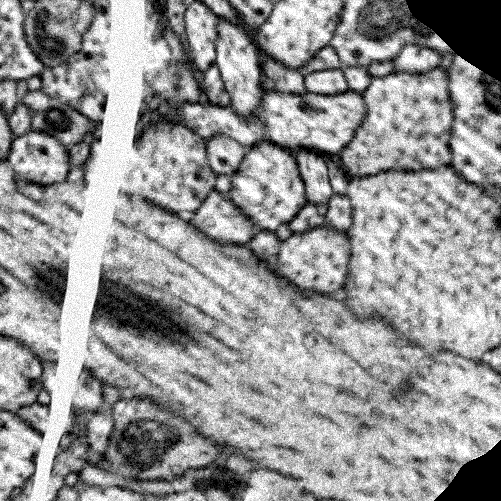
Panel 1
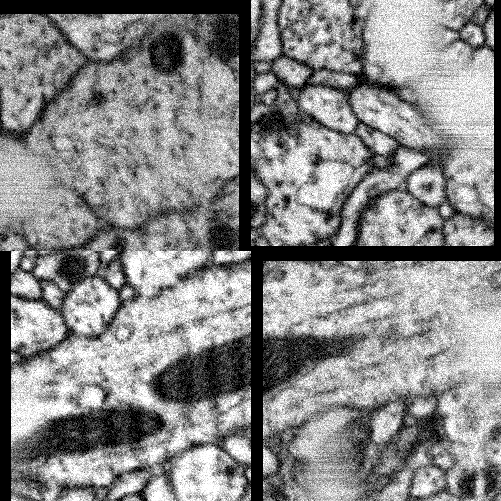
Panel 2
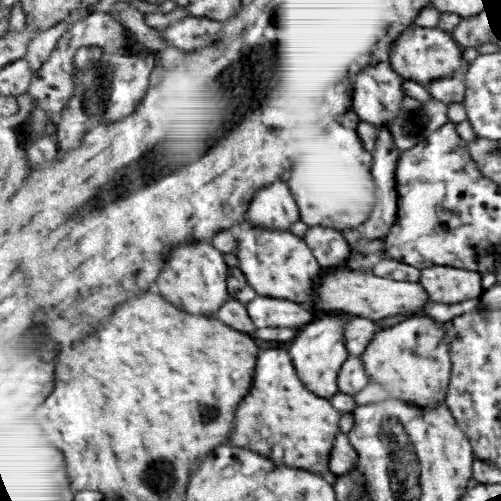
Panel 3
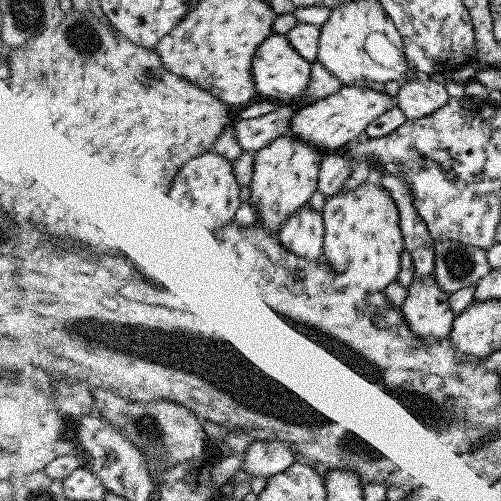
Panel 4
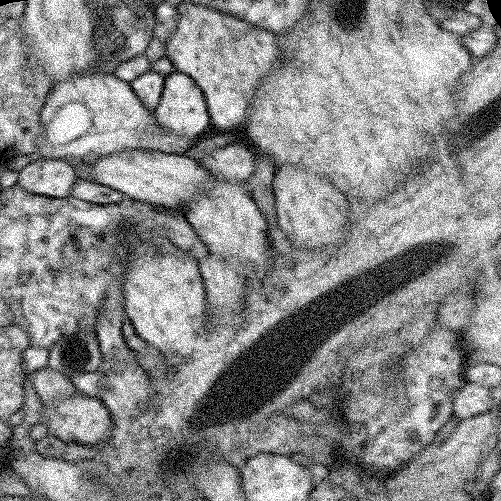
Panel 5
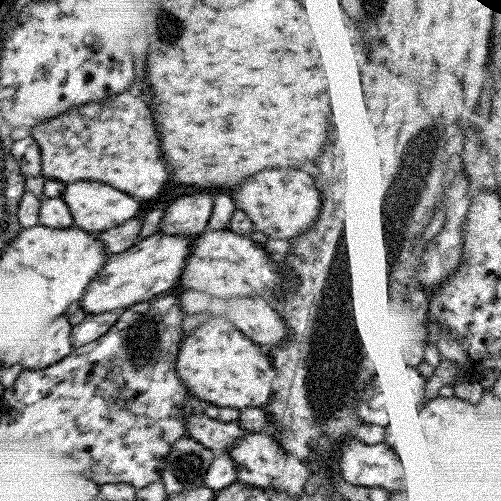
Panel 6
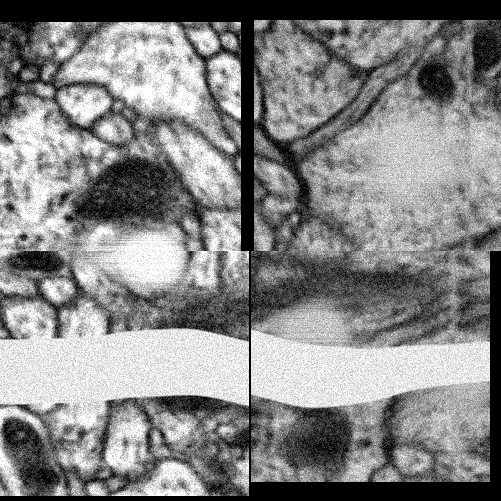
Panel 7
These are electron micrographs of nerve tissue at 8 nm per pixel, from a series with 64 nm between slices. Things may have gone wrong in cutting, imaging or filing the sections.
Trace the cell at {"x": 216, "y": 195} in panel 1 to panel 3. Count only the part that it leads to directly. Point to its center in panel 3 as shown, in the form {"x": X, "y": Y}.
{"x": 273, "y": 205}

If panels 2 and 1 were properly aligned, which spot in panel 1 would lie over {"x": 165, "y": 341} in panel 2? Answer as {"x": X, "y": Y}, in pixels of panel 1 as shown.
{"x": 66, "y": 239}

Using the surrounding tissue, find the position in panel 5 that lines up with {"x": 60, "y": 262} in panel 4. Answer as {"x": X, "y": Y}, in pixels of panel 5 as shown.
{"x": 419, "y": 185}

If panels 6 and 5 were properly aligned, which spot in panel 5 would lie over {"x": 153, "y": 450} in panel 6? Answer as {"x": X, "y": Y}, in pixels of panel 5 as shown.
{"x": 64, "y": 326}

